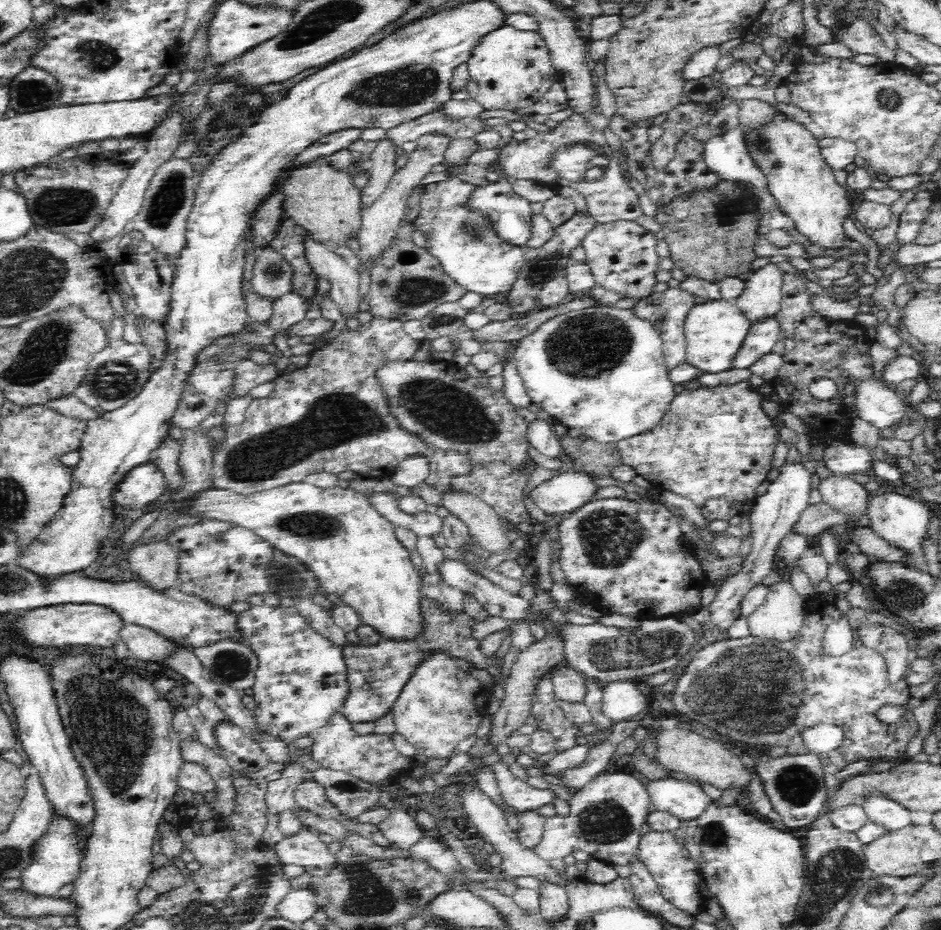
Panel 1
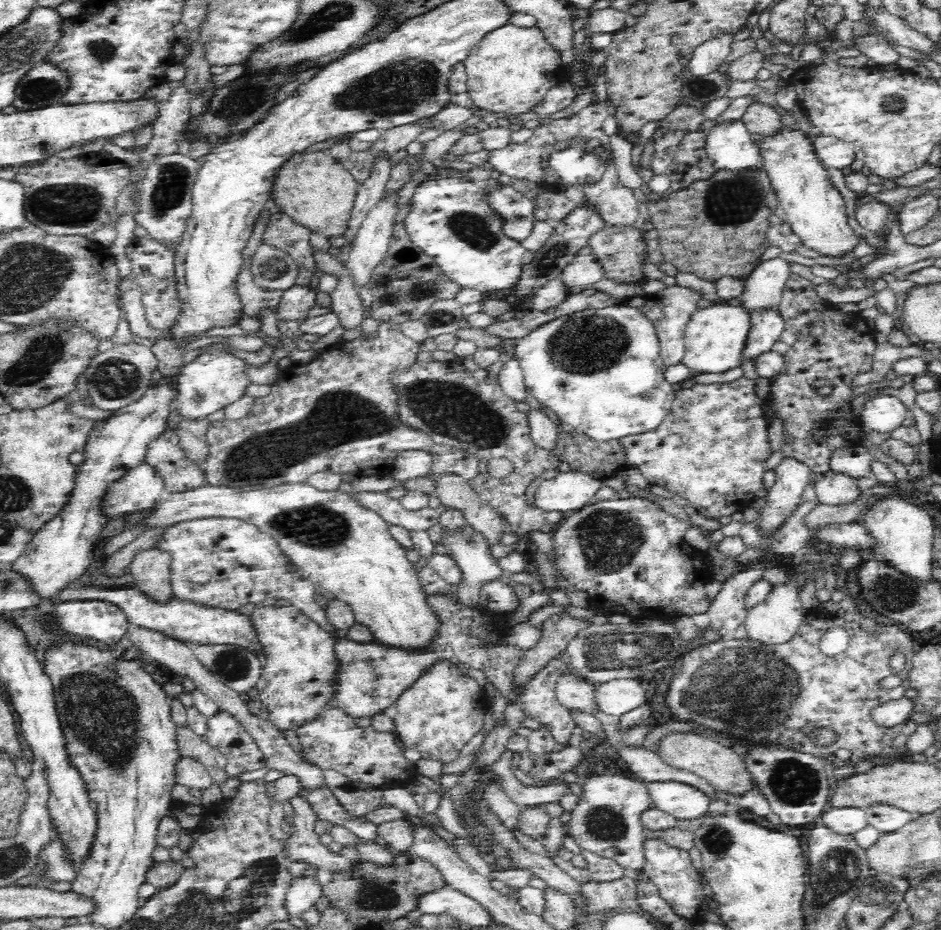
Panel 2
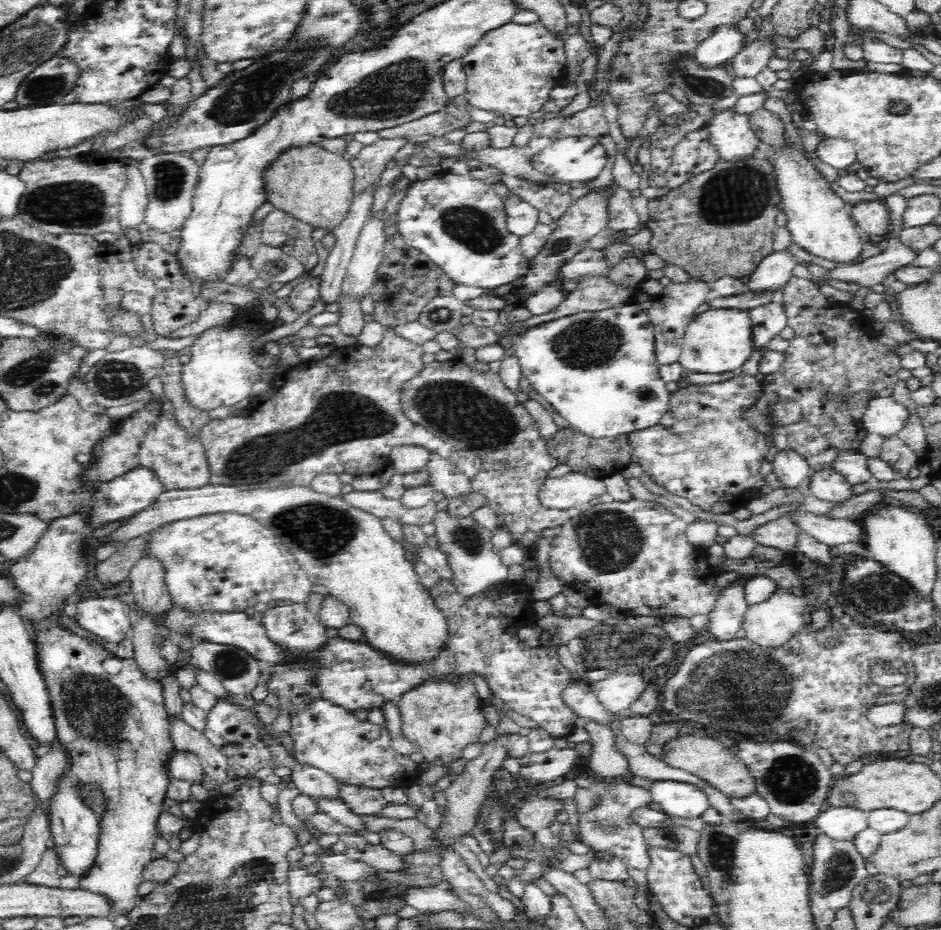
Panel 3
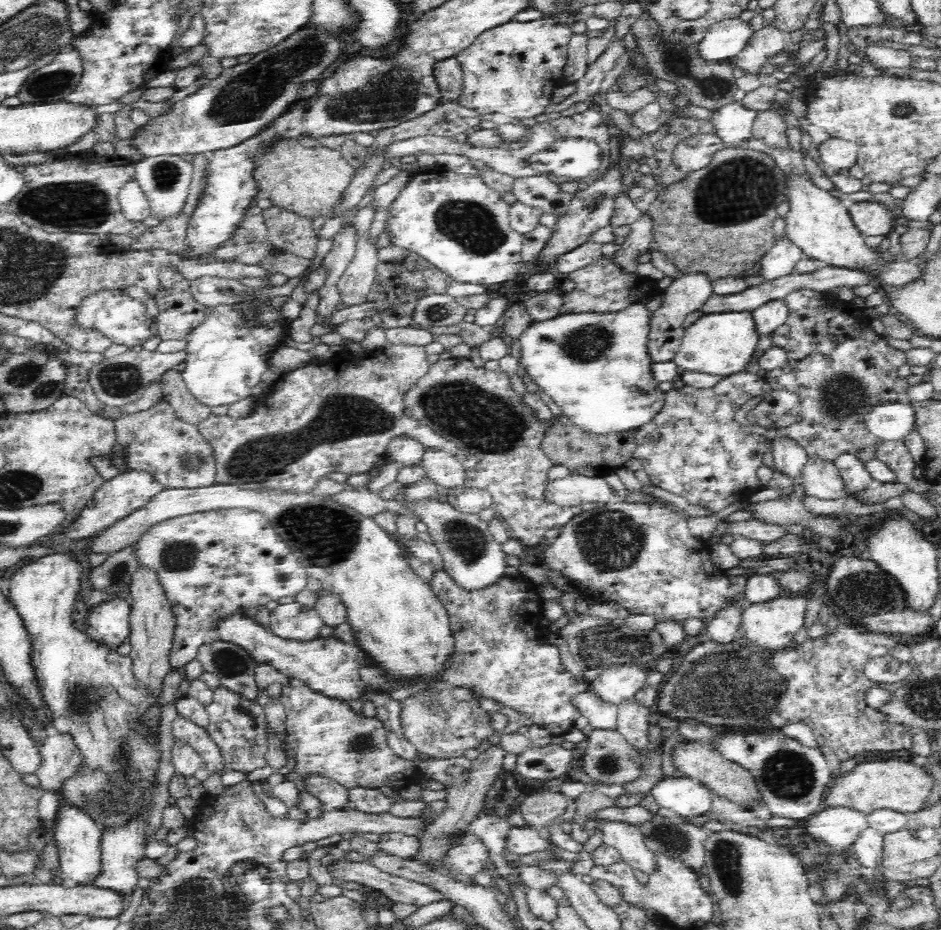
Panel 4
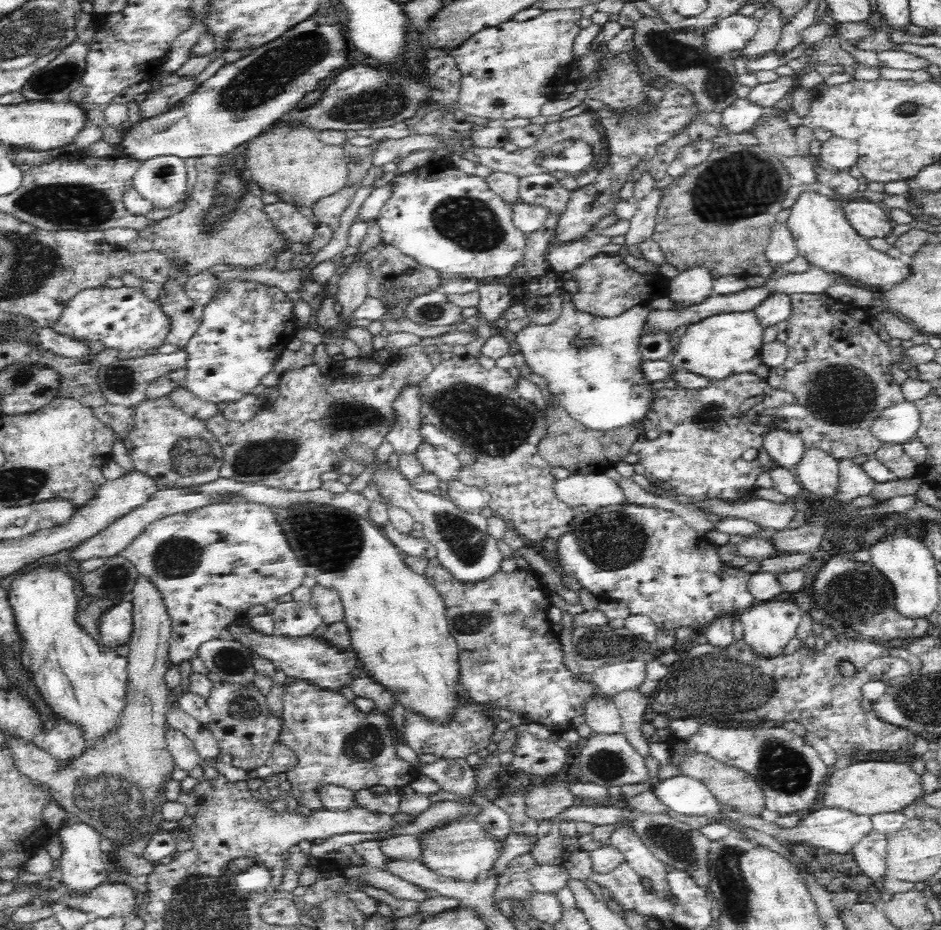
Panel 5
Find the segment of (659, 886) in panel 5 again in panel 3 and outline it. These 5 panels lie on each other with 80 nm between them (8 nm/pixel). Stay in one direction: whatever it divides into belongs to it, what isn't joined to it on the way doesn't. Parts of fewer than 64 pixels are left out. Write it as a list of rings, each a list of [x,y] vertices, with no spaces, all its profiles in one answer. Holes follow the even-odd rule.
[[[600,778],[591,779],[590,792],[598,796],[598,802],[594,808],[586,810],[579,815],[578,841],[584,847],[594,850],[594,852],[607,852],[614,858],[623,862],[627,868],[636,868],[636,870],[645,870],[650,864],[650,857],[643,836],[643,828],[634,821],[634,810],[648,807],[652,802],[651,790],[646,790],[642,786],[634,786],[624,780],[606,780]]]

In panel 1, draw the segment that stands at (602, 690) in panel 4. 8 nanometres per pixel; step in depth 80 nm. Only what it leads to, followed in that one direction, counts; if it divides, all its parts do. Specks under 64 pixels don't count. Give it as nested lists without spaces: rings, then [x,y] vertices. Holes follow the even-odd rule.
[[[632,680],[612,681],[604,687],[602,713],[612,722],[625,722],[648,709],[648,696]]]

